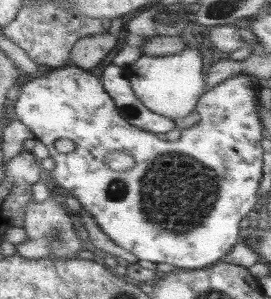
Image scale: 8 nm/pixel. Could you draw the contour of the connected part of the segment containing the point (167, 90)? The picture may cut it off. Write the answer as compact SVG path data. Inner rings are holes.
M186 48L181 53L161 56L140 56L133 65L125 69L135 95L151 108L153 112L173 119L185 117L196 110L201 91L203 91L203 73L201 57L197 50Z

